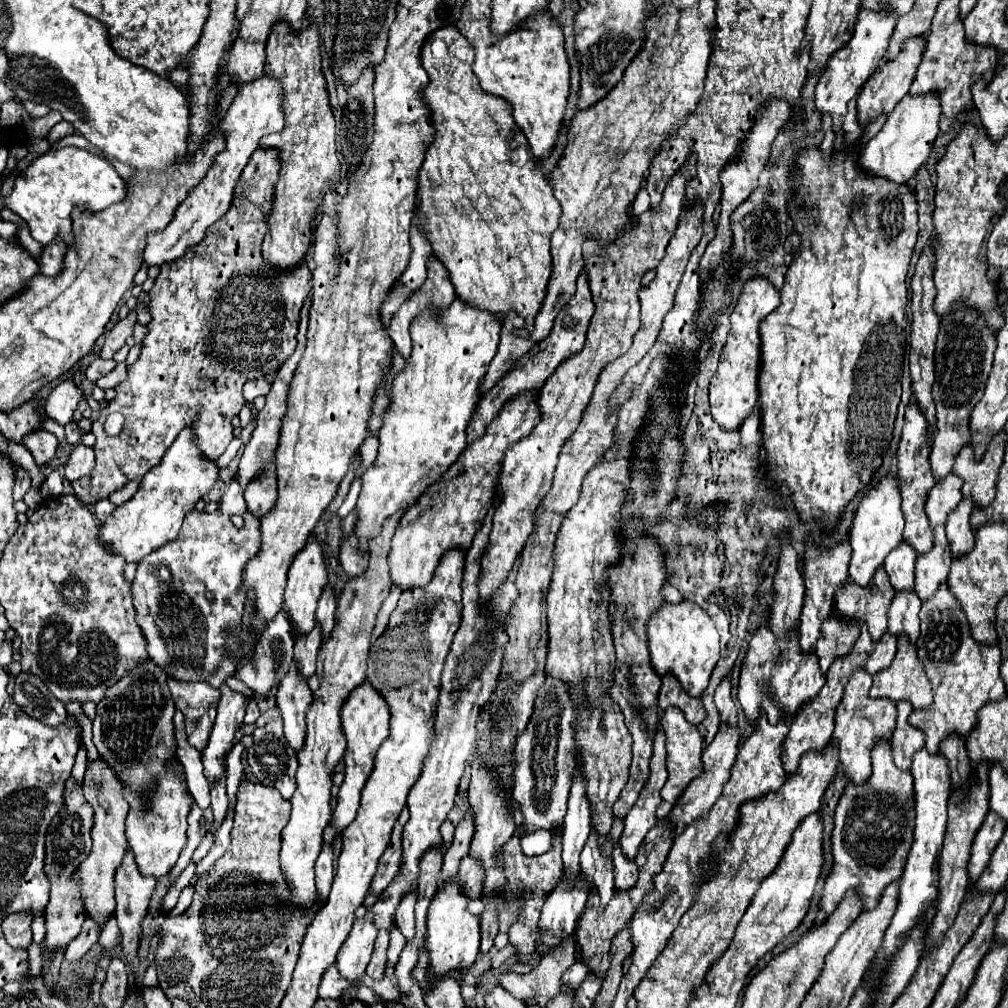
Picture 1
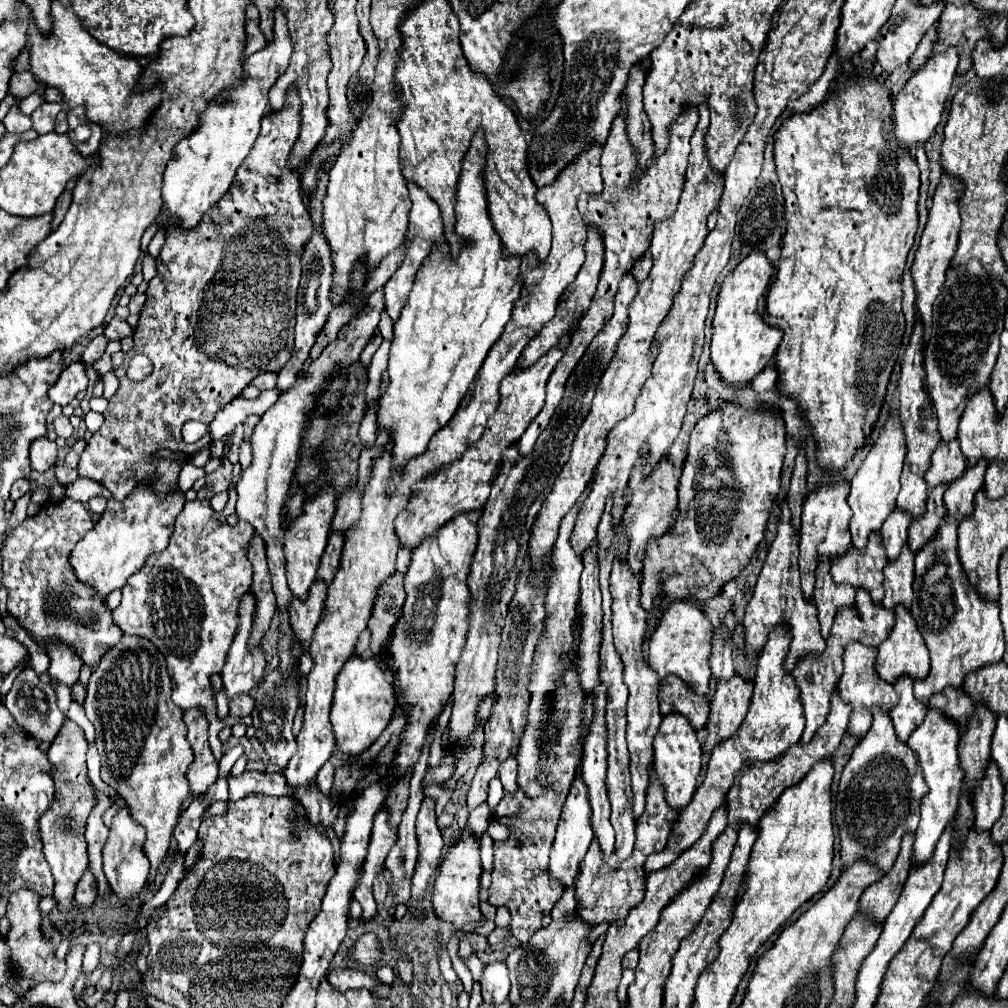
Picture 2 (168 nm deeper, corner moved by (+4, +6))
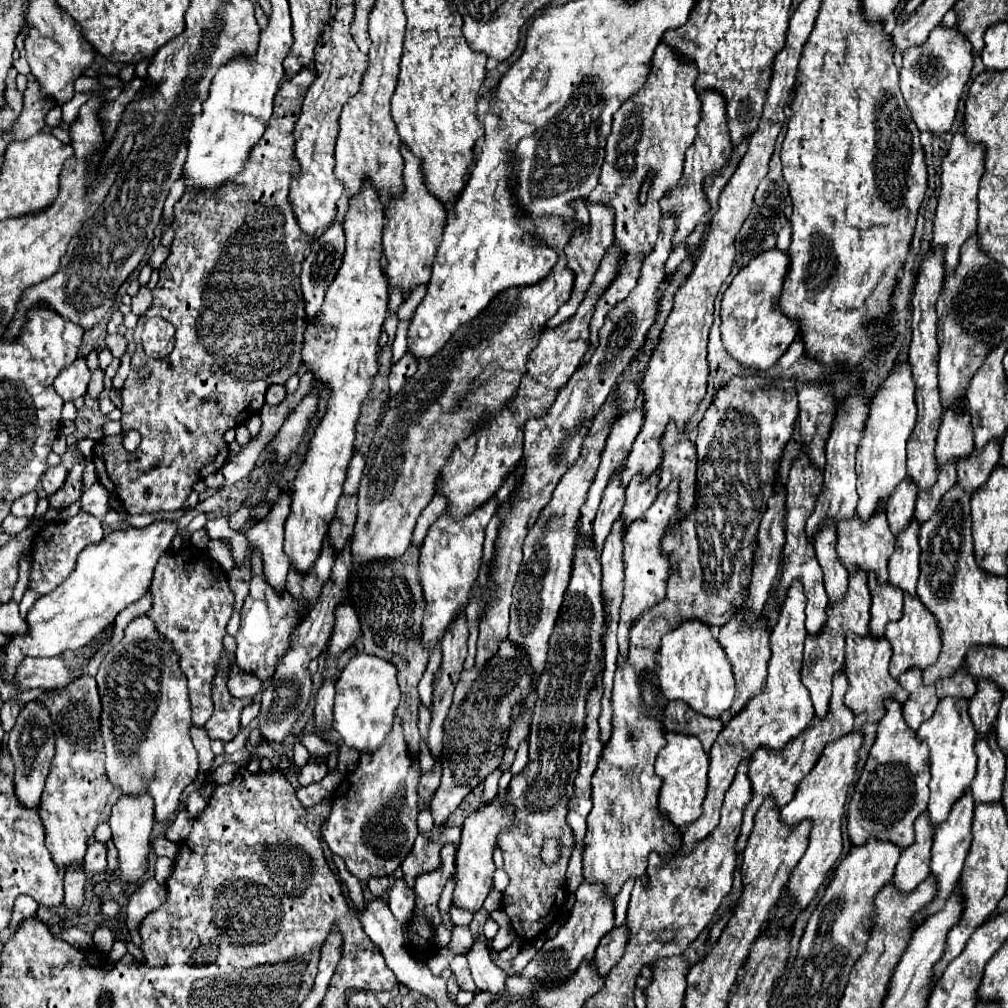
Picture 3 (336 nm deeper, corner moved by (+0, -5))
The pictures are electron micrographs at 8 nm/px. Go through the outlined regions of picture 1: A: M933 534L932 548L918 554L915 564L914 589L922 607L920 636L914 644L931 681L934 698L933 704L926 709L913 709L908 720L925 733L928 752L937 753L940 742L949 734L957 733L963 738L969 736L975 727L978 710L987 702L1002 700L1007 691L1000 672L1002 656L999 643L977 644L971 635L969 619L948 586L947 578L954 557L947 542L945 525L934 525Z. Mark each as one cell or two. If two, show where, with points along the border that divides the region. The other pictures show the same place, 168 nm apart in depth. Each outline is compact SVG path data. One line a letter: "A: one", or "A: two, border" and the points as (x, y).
A: two, border (946, 581), (944, 580), (922, 602)

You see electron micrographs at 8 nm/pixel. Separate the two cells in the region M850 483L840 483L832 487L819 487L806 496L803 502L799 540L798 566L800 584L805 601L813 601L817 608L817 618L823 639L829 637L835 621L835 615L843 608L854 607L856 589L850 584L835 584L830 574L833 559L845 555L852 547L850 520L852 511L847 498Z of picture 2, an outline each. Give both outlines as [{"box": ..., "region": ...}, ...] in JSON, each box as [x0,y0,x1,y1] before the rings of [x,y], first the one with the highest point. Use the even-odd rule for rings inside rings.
[{"box":[798,483,852,601],"region":[[[840,483],[832,487],[819,487],[815,492],[806,496],[803,502],[799,540],[798,566],[800,584],[805,601],[812,601],[816,583],[816,573],[822,559],[837,559],[845,555],[852,547],[850,520],[852,511],[847,498],[850,492],[850,483]]]},{"box":[813,559,856,639],"region":[[[822,559],[816,573],[813,603],[817,608],[817,618],[823,639],[829,637],[835,621],[835,615],[843,608],[854,607],[856,589],[850,584],[835,584],[830,574],[829,559]]]}]

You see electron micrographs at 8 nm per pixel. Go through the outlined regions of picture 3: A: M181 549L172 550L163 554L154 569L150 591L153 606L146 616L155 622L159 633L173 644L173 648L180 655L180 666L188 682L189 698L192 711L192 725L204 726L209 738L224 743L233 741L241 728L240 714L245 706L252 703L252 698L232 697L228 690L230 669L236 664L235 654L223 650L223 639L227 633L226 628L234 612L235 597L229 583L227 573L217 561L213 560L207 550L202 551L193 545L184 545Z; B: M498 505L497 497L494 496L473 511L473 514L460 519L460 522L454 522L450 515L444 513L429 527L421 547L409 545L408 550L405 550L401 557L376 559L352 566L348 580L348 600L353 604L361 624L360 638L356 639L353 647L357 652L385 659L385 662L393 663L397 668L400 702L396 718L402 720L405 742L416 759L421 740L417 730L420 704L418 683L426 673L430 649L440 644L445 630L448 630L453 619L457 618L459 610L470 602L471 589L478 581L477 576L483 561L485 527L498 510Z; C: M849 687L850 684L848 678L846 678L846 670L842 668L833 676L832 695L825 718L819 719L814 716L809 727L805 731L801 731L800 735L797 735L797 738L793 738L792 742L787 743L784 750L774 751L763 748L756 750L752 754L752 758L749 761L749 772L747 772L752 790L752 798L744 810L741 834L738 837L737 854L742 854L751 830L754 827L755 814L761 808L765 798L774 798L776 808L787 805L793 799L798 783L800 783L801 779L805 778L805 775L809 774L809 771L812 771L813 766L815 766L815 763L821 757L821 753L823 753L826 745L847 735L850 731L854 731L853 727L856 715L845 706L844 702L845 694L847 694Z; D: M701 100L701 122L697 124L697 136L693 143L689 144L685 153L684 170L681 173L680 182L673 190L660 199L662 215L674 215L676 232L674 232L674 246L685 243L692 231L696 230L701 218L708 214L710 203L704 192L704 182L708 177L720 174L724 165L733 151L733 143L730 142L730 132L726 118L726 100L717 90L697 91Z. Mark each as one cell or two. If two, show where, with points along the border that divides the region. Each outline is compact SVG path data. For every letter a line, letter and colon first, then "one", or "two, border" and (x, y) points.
A: two, border (224, 650), (216, 662), (215, 673), (211, 681), (210, 695), (213, 710), (204, 725)
B: two, border (420, 547), (417, 581), (420, 584), (424, 599), (420, 626), (420, 645), (428, 653)
C: one
D: one

